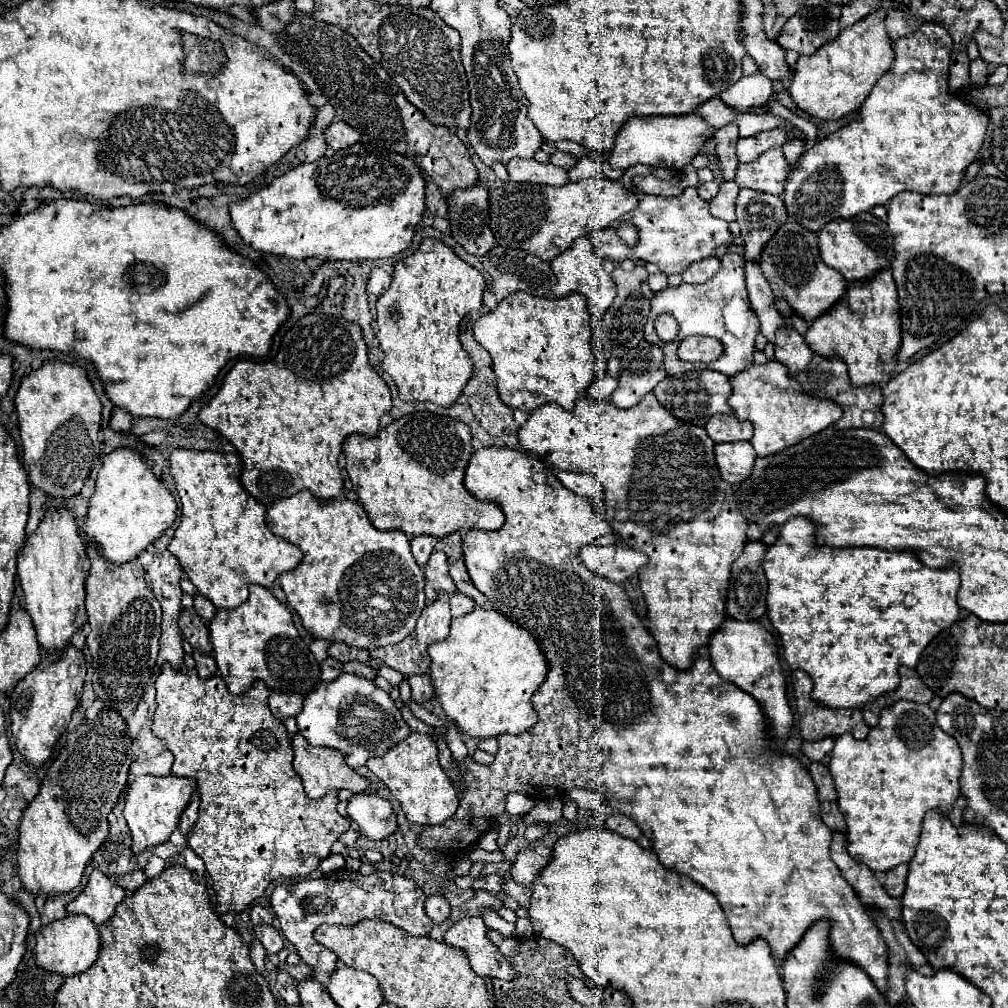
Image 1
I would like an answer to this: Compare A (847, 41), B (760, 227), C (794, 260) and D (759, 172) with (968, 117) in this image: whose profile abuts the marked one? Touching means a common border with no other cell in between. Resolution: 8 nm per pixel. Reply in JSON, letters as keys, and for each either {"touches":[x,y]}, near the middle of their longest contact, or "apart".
{"A":{"touches":[881,75]},"B":{"touches":[785,207]},"C":{"touches":[803,226]},"D":{"touches":[784,182]}}

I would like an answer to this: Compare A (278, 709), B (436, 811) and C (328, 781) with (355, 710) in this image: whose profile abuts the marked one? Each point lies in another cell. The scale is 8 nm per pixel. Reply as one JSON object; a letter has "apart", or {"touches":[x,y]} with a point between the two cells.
{"A":{"touches":[301,709]},"B":{"touches":[387,749]},"C":{"touches":[329,748]}}

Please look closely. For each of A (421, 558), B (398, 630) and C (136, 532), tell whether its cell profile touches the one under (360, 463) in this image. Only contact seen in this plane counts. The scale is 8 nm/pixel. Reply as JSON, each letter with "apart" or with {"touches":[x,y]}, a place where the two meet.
{"A":{"touches":[425,535]},"B":{"touches":[377,528]},"C":"apart"}

